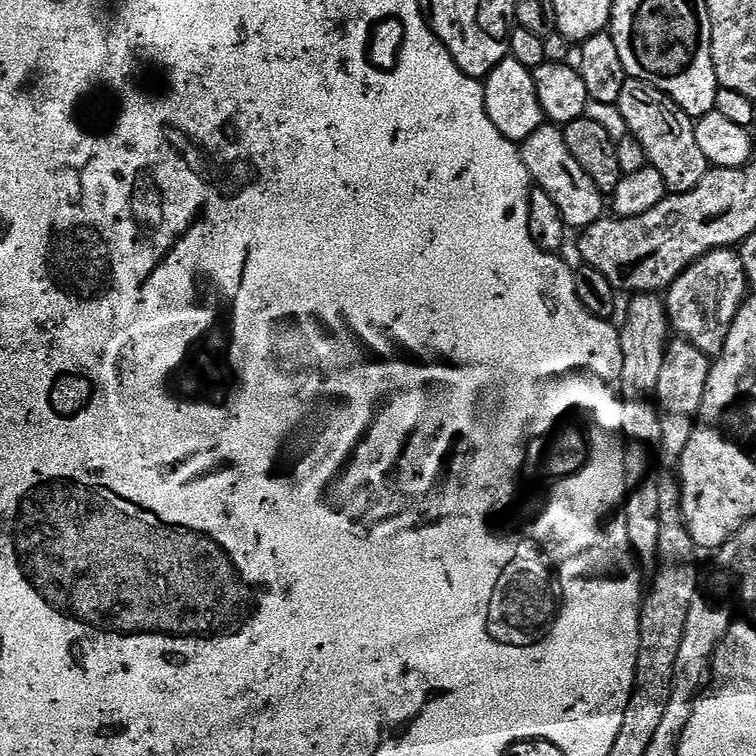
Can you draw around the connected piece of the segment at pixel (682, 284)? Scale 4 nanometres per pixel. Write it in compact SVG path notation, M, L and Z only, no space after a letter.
M720 249L707 252L700 260L685 268L682 275L666 290L666 307L668 309L668 323L671 331L679 339L689 340L698 350L705 352L709 358L719 356L724 349L726 338L730 334L730 326L738 314L740 305L746 299L746 277L744 267L735 249Z

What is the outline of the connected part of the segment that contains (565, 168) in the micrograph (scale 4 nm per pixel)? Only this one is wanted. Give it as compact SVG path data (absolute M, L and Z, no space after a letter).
M544 122L540 128L534 130L518 148L519 163L526 166L531 183L535 187L546 190L550 198L554 198L554 206L562 214L565 225L569 229L583 230L591 226L595 220L601 219L606 212L606 200L586 178L586 170L574 162L574 154L566 150L563 131L551 122Z

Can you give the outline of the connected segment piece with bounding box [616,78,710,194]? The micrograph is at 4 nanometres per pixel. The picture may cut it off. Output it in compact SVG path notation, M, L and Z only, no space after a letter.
M628 78L622 86L616 107L626 122L628 136L640 143L641 150L648 155L647 163L662 174L662 182L666 182L669 193L689 192L702 182L710 165L706 154L702 154L698 146L693 117L685 114L665 92L641 80Z

